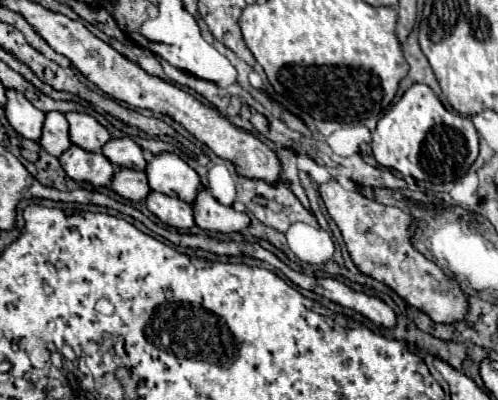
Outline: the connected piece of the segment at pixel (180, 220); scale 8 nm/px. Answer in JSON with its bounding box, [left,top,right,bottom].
[145,191,195,229]

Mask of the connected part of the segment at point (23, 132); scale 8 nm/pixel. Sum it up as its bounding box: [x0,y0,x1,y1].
[5,89,45,141]

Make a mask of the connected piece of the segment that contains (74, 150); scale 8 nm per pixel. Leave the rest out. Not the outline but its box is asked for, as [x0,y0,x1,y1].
[59,145,115,187]

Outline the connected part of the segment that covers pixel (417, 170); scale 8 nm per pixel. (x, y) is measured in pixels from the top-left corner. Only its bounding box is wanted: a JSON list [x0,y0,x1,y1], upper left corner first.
[371,83,479,183]

